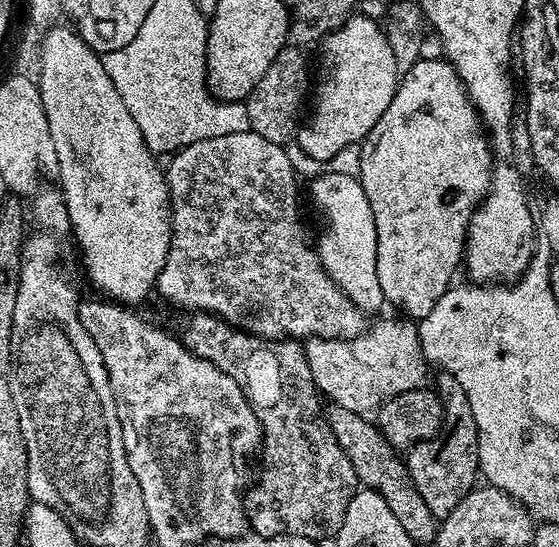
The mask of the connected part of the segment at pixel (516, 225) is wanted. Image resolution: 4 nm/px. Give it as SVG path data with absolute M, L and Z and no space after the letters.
M497 163L492 169L492 187L488 189L488 195L470 218L462 264L465 269L468 267L467 279L473 284L508 284L518 280L532 260L538 239L538 224L534 219L534 212L532 216L532 208L528 205L527 198L524 197L524 180L520 176L523 176L521 169L517 168L515 163Z

